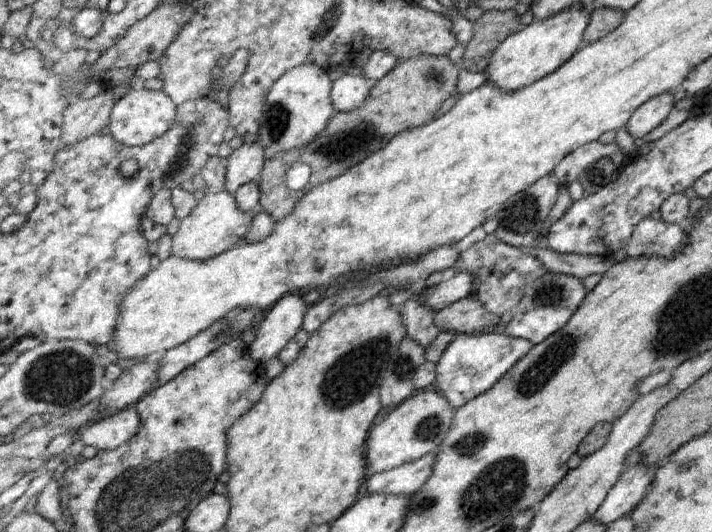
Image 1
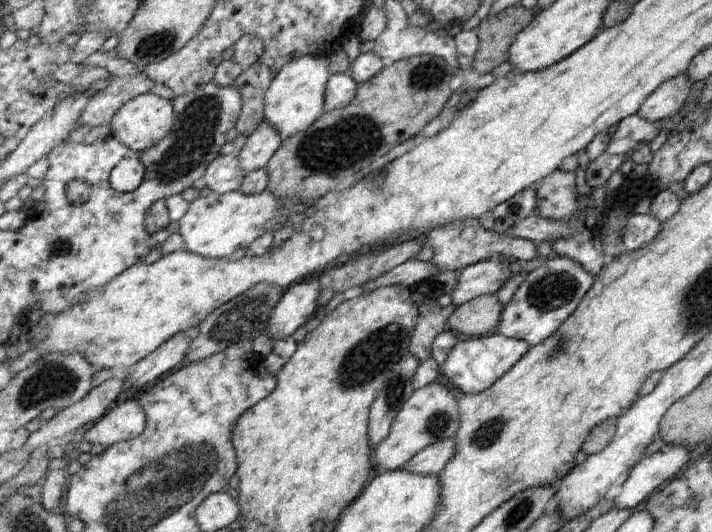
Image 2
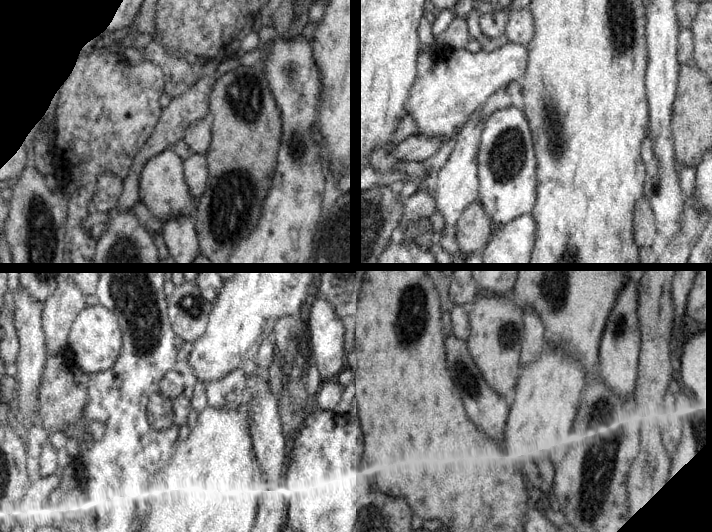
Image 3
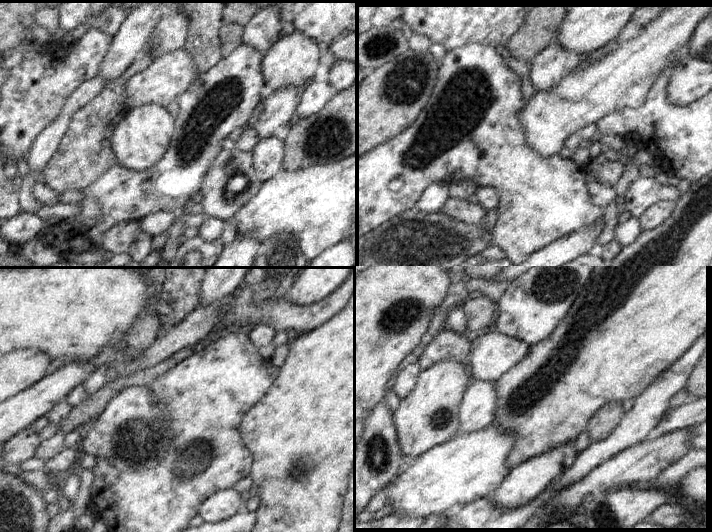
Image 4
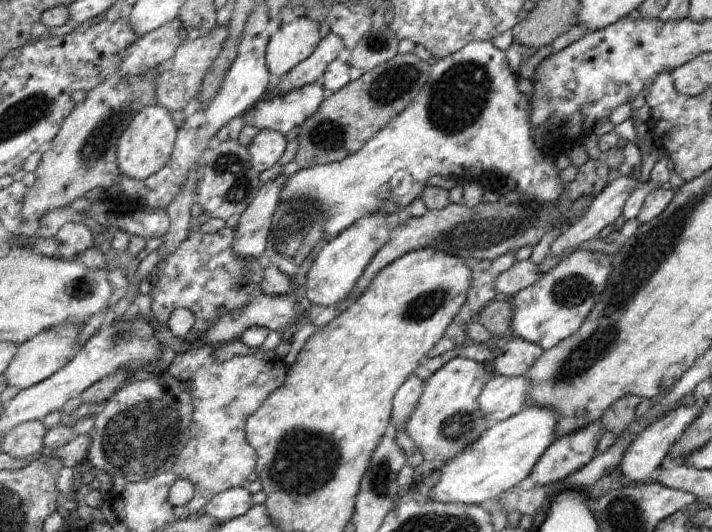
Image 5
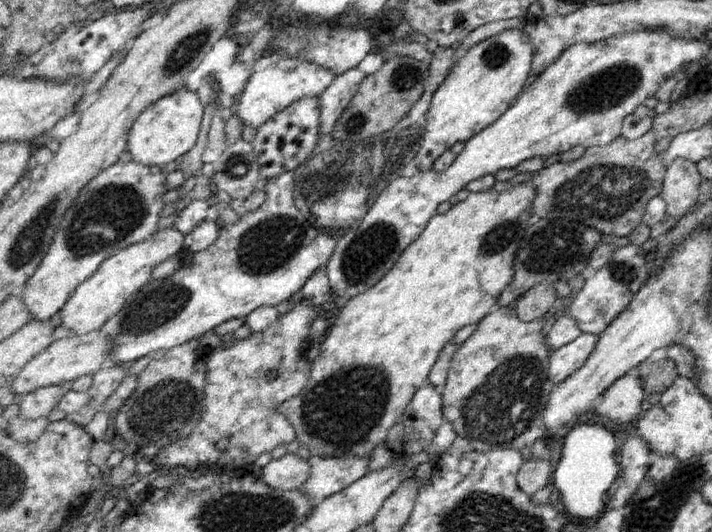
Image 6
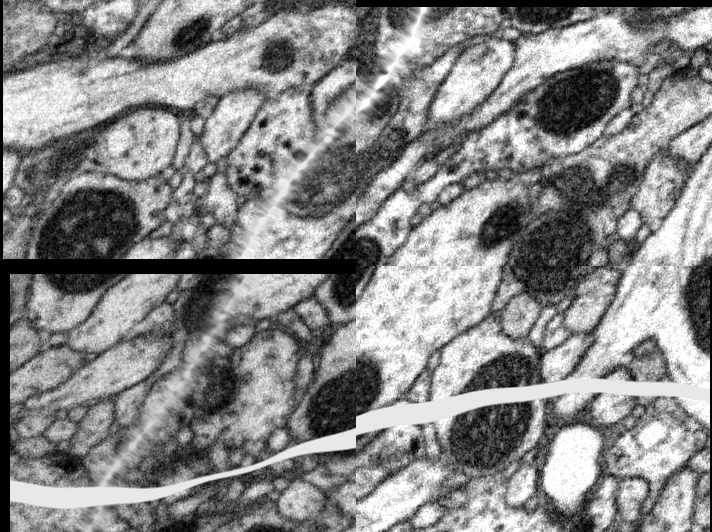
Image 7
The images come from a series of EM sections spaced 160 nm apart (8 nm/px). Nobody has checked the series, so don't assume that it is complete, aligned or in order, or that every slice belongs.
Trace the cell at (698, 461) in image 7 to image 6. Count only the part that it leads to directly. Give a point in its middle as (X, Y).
(647, 521)

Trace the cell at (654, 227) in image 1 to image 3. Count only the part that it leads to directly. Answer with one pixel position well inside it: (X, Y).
(453, 84)

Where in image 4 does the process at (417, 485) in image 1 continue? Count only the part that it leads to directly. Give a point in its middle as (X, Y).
(479, 409)

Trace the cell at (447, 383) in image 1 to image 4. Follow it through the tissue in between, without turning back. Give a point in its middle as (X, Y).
(494, 355)

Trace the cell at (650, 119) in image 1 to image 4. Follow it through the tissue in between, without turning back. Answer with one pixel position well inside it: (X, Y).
(692, 78)

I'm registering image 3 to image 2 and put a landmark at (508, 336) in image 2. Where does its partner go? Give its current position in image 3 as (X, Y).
(506, 222)

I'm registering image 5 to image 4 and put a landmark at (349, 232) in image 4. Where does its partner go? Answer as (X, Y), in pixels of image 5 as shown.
(351, 229)

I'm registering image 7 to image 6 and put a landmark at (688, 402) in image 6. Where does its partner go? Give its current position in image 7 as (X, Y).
(670, 417)

